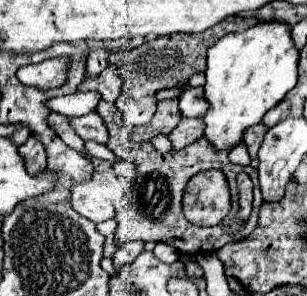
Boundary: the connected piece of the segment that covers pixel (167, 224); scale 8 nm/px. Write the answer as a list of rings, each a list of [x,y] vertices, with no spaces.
[[[201,138],[193,144],[189,144],[185,150],[179,152],[169,152],[169,154],[161,154],[157,150],[153,150],[151,142],[143,142],[143,144],[121,144],[113,150],[117,154],[117,158],[121,160],[129,160],[137,164],[137,178],[133,184],[133,200],[127,208],[127,218],[117,218],[117,240],[121,244],[127,244],[131,240],[141,240],[141,242],[165,242],[169,246],[173,246],[175,250],[183,252],[183,254],[199,254],[199,252],[215,252],[219,248],[223,248],[229,242],[237,242],[237,238],[227,236],[223,232],[225,224],[219,224],[215,228],[199,228],[195,224],[191,224],[185,216],[183,216],[183,194],[185,194],[185,186],[187,182],[205,170],[221,170],[227,176],[229,186],[235,186],[235,176],[239,172],[245,172],[251,176],[251,180],[257,180],[257,170],[251,166],[235,166],[229,162],[227,152],[213,152],[211,144]]]

